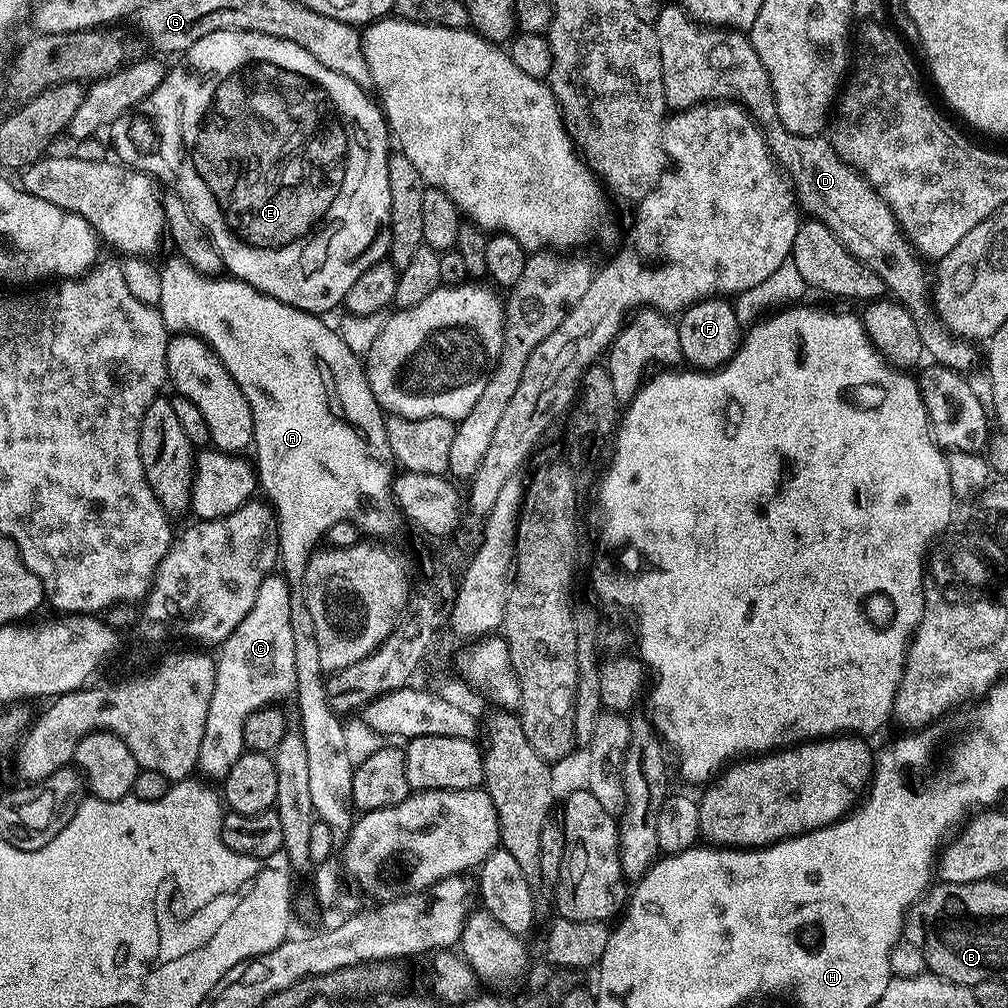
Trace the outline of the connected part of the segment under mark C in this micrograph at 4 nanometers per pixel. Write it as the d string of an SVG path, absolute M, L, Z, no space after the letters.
M273 574L265 578L262 586L258 586L258 598L254 598L254 606L250 606L250 614L238 622L238 626L219 645L220 656L215 657L216 677L214 678L214 694L210 694L210 710L206 710L206 730L202 734L202 750L200 751L199 771L205 777L222 778L238 762L245 751L244 727L246 718L260 708L266 708L280 702L283 696L293 695L296 680L294 668L294 633L291 629L291 590L283 575Z

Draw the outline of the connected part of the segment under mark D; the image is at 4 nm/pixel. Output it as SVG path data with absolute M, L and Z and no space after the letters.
M676 2L665 3L654 27L660 51L665 105L679 110L705 102L735 102L761 129L774 128L770 132L770 147L790 175L801 209L811 219L821 220L840 239L842 246L874 270L874 274L882 278L885 289L907 306L910 318L914 318L914 326L918 326L925 353L933 356L939 367L961 374L971 373L976 368L977 345L962 336L953 335L940 319L930 287L929 269L928 272L924 269L925 261L901 232L900 223L894 218L890 206L886 206L868 181L836 153L831 139L823 135L789 134L780 127L772 83L751 39L740 30L705 26L693 20Z

